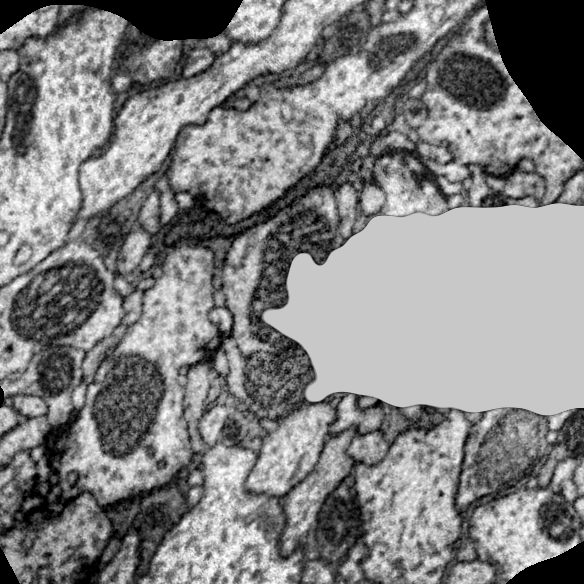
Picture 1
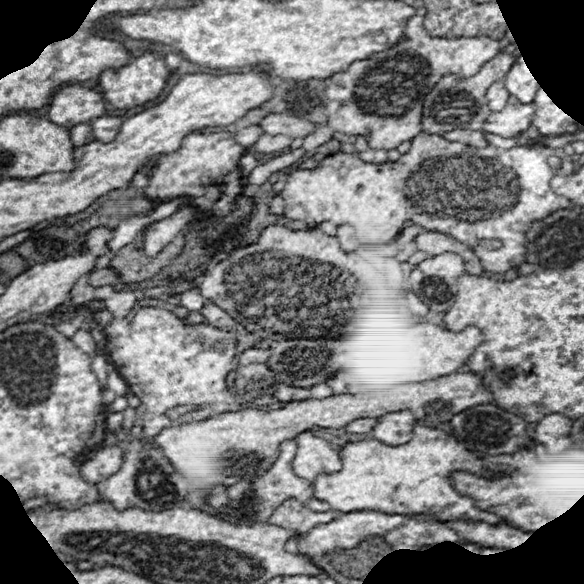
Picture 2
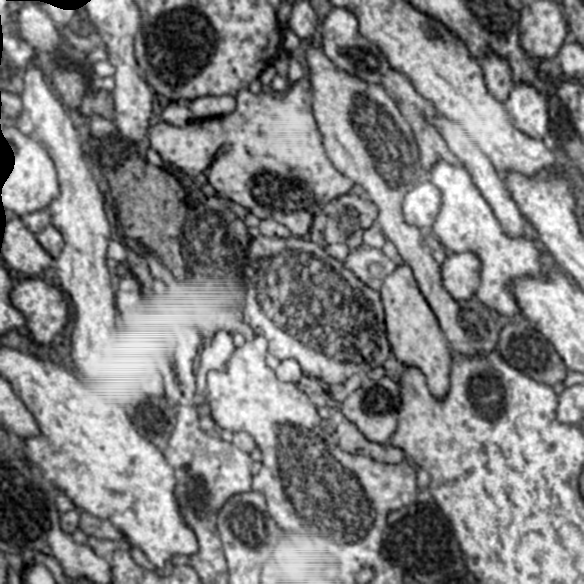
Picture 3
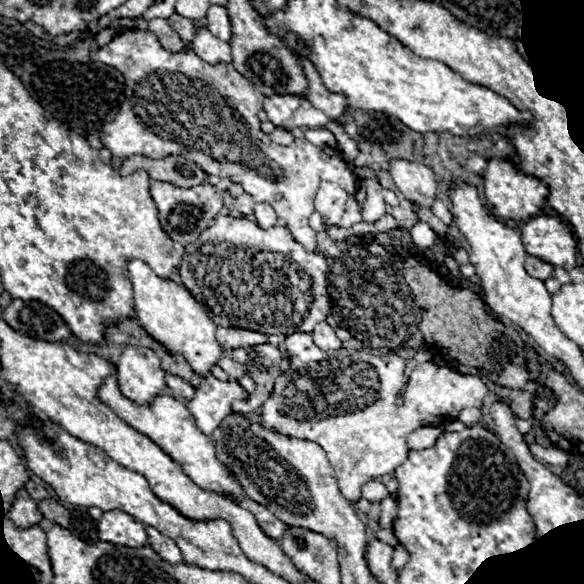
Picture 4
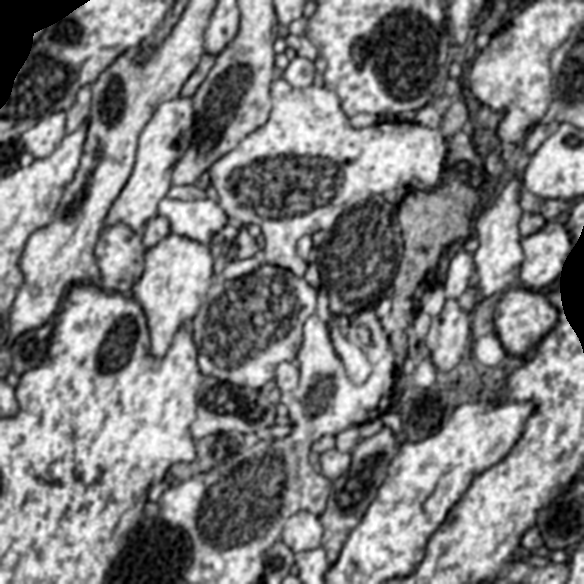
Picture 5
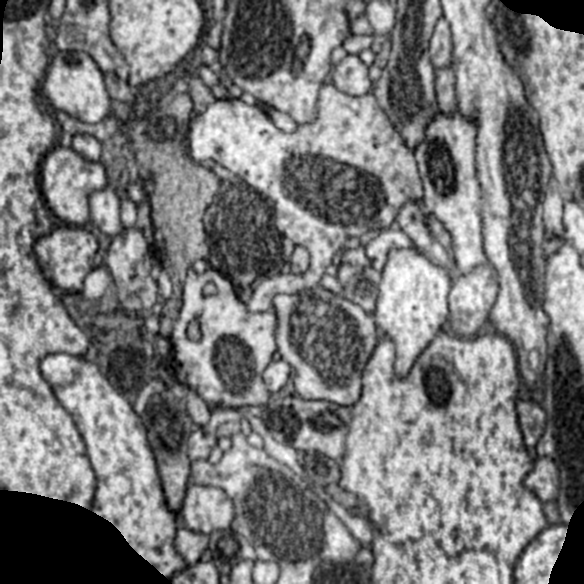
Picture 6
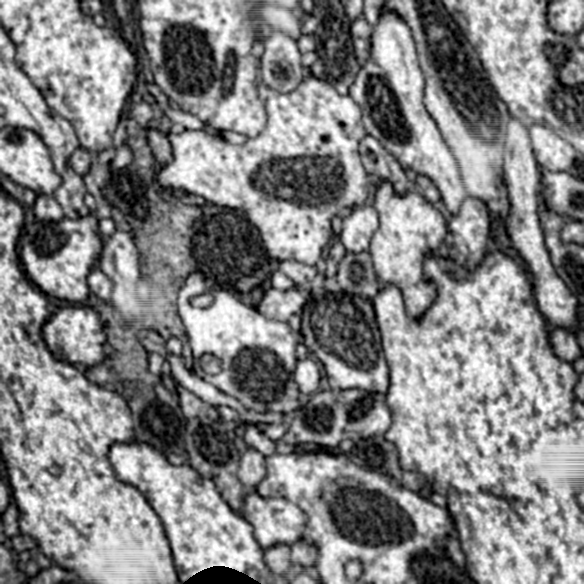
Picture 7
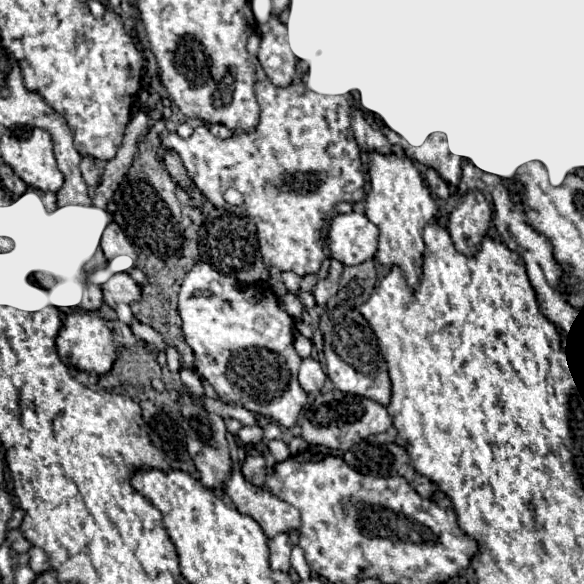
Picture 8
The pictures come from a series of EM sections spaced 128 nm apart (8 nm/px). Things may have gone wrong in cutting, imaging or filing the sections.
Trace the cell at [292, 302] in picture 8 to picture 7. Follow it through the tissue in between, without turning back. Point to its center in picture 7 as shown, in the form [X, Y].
[280, 281]

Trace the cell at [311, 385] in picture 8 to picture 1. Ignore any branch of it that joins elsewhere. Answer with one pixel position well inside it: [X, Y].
[223, 317]

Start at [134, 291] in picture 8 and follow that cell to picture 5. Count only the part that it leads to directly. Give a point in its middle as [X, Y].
[498, 257]

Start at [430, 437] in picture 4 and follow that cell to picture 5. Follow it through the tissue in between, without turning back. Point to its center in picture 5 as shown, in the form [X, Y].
[360, 121]

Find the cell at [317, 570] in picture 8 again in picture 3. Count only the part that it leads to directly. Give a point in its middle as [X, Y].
[341, 500]

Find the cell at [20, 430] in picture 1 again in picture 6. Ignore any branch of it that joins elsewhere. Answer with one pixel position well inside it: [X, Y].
[205, 509]

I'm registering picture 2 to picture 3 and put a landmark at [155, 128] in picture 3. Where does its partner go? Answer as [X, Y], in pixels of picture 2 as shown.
[77, 290]

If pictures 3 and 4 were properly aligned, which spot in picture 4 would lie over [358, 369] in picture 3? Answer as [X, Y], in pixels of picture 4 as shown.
[204, 242]

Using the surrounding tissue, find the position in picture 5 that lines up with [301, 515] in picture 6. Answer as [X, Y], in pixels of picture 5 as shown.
[214, 501]

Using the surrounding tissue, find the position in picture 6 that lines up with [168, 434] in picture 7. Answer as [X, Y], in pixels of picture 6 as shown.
[130, 389]

